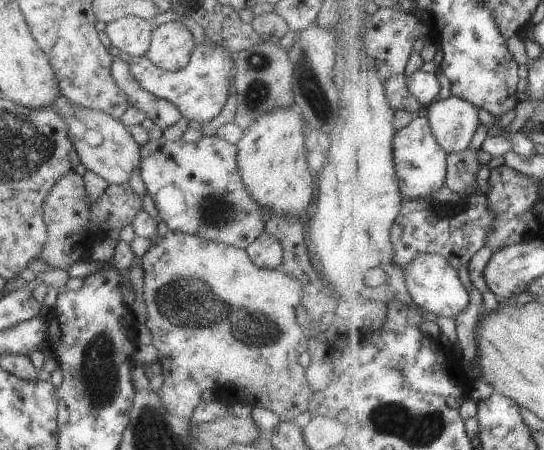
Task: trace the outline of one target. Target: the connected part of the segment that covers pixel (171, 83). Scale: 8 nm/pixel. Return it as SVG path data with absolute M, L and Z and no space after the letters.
M208 39L202 44L195 44L188 65L175 72L161 70L145 55L130 57L126 62L131 73L128 76L132 76L140 87L157 98L171 101L188 121L198 120L206 124L220 114L230 96L233 70L236 71L233 54Z

